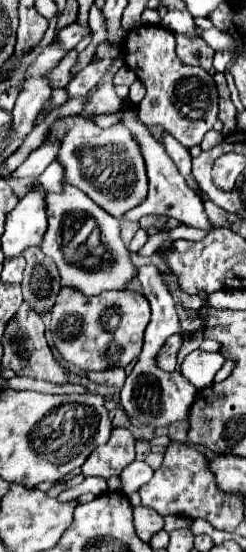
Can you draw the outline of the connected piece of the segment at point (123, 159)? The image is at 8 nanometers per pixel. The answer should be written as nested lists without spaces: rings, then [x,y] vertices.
[[[69,115],[53,123],[47,139],[59,141],[59,153],[55,161],[63,163],[65,181],[87,193],[115,219],[121,219],[125,211],[137,207],[145,199],[147,175],[143,157],[131,133],[123,125],[117,123],[109,129],[101,129],[81,115]]]

